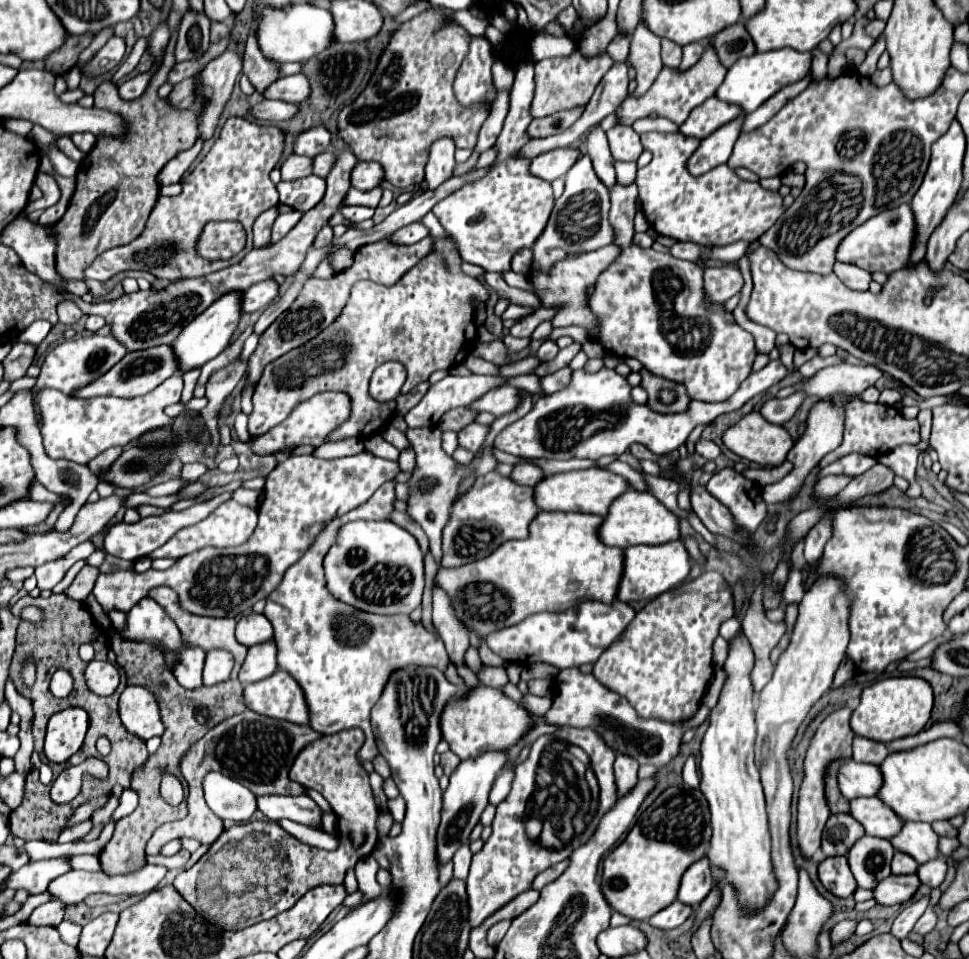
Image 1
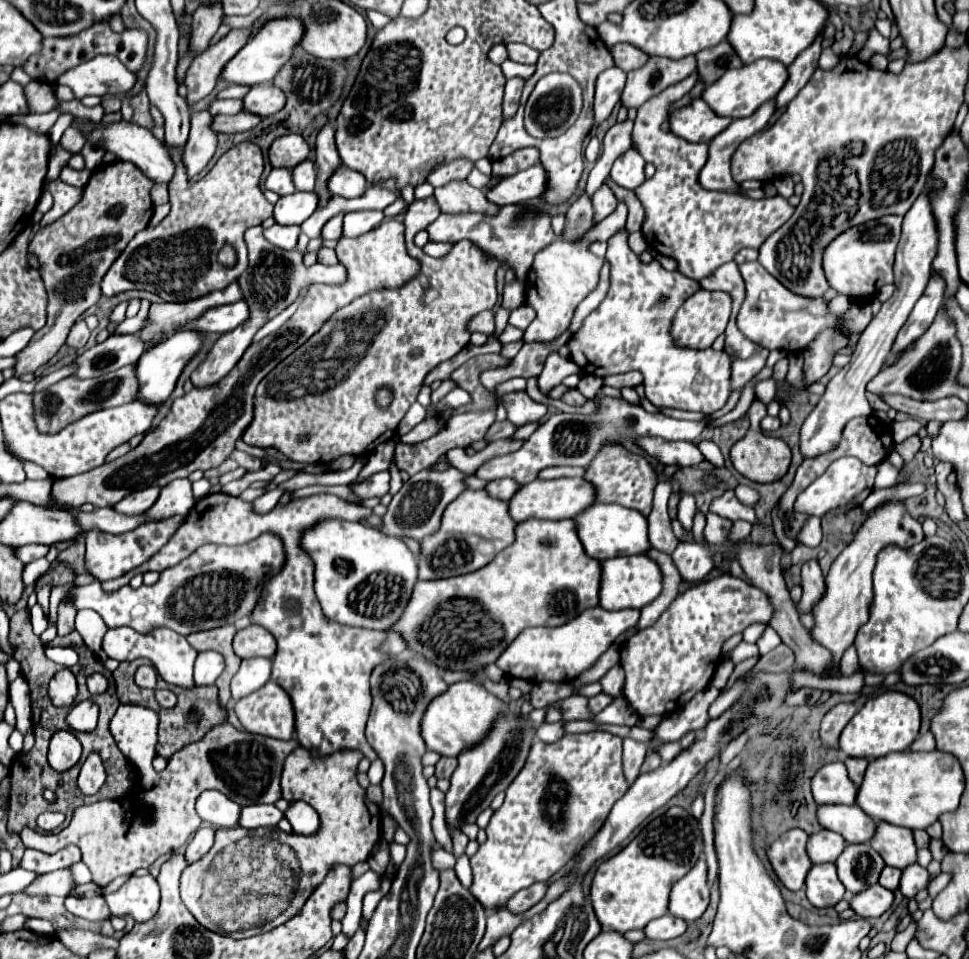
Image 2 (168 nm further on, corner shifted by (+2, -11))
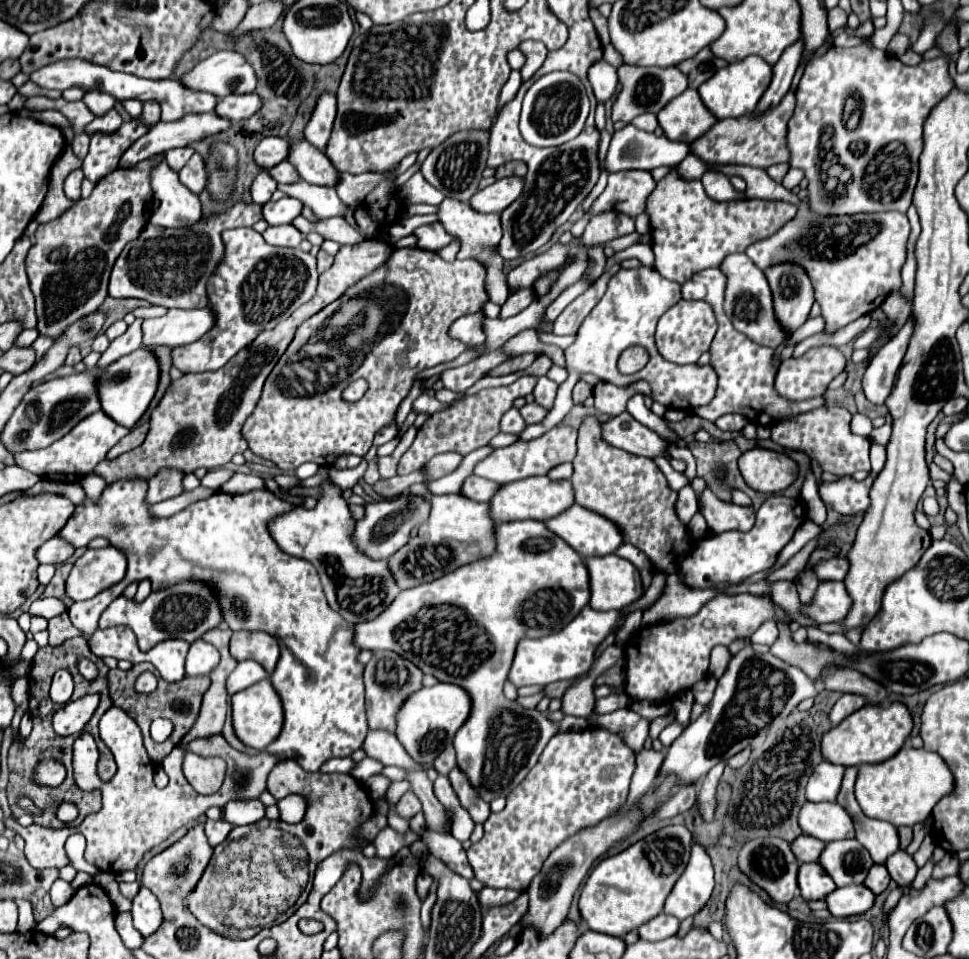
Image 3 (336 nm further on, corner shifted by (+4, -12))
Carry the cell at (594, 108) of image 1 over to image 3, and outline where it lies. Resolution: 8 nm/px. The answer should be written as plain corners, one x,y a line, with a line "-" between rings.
605,60
595,62
595,66
591,66
589,70
589,82
593,86
597,102
605,104
617,92
617,84
619,84
617,68
607,64

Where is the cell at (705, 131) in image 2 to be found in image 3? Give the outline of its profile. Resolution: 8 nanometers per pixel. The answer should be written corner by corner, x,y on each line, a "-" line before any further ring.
687,88
681,96
673,98
659,114
659,124
669,140
677,142
695,142
701,138
717,118
701,102
697,90

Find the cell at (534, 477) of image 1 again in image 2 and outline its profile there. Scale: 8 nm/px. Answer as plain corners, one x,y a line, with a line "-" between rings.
497,479
497,481
489,481
489,483
485,485
485,491
487,491
491,497
501,499
501,501
509,501
509,499
515,495
517,489
519,489
519,485
513,483
511,479

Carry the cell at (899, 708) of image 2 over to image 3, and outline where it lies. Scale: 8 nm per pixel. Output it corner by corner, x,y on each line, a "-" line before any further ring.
891,702
889,706
881,706
881,704
863,706
861,710
847,716
839,726
831,728
823,736
821,742
823,758
843,766
861,766
867,762
877,764
899,752
911,730
913,730
913,718
905,704

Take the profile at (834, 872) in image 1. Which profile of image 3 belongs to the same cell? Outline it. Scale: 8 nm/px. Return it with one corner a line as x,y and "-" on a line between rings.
819,862
815,864
801,864
799,868
799,890
805,900
825,900
827,894
835,890
835,882

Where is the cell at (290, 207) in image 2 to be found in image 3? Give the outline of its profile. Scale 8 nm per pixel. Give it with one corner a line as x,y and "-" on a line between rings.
285,196
279,202
267,202
267,204
263,204
263,218
271,226
291,224
297,216
301,216
301,210
303,210
303,202
301,200

